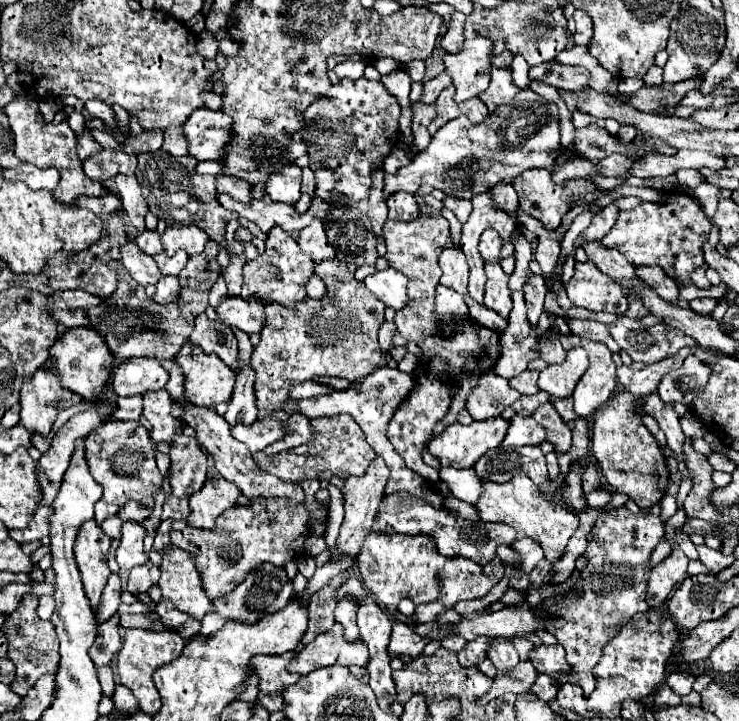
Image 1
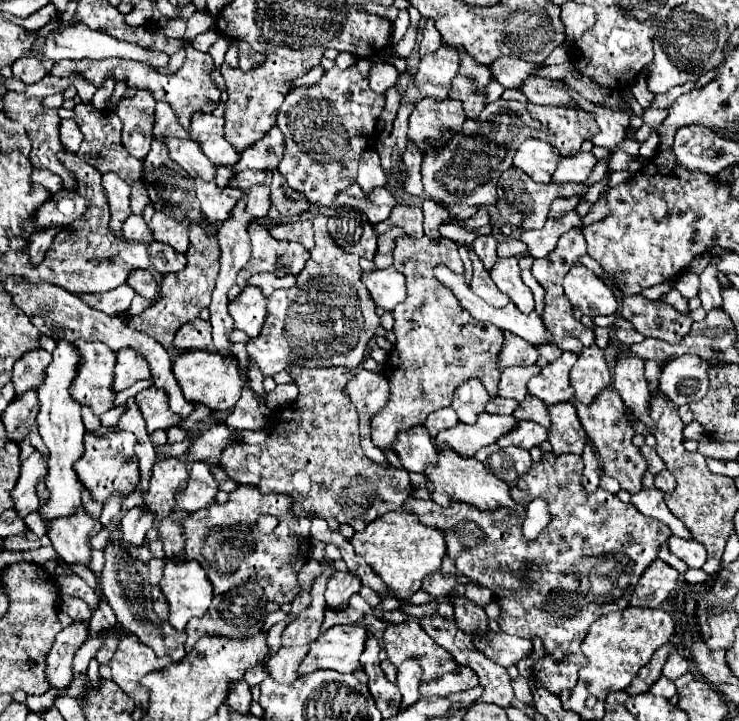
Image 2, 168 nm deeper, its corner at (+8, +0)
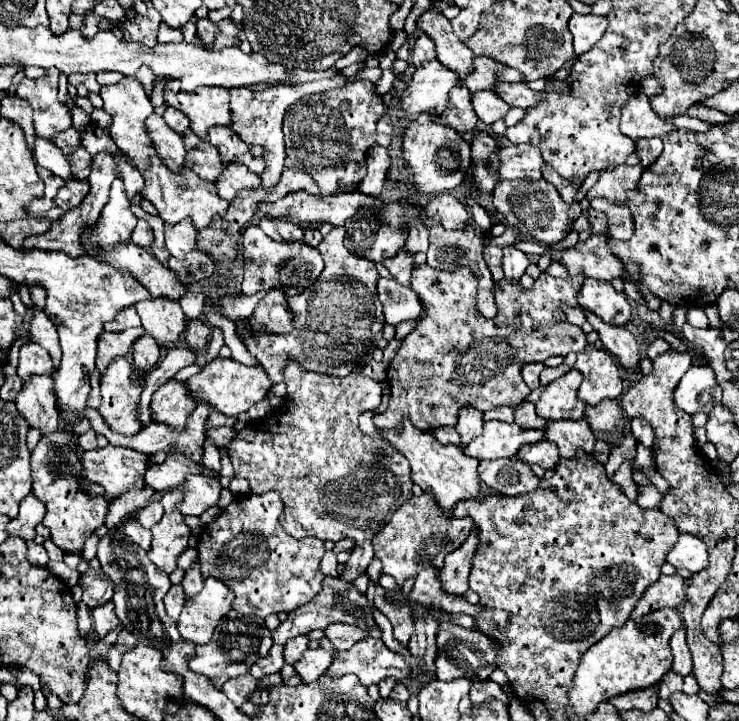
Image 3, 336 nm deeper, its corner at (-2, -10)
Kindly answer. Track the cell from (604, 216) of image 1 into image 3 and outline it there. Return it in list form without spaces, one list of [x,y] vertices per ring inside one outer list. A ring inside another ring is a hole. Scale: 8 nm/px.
[[[427,263],[413,267],[411,287],[423,301],[425,315],[417,319],[415,329],[403,339],[395,359],[389,365],[387,381],[391,389],[391,401],[385,413],[373,417],[375,427],[399,431],[403,425],[403,417],[409,417],[413,427],[417,427],[419,431],[431,431],[443,425],[455,425],[459,409],[467,403],[481,411],[489,411],[501,405],[517,407],[519,403],[523,403],[523,399],[531,393],[531,389],[517,389],[517,385],[525,385],[521,377],[523,363],[545,361],[549,357],[567,355],[569,351],[583,353],[589,345],[587,335],[583,333],[581,327],[569,321],[561,323],[555,319],[555,311],[561,309],[561,305],[569,305],[569,307],[579,305],[575,295],[579,287],[583,285],[583,277],[585,275],[555,279],[547,273],[541,273],[533,289],[511,287],[507,279],[497,281],[495,303],[499,307],[499,315],[489,321],[477,309],[477,277],[471,271],[471,267],[459,267],[457,271],[437,271],[429,267]]]

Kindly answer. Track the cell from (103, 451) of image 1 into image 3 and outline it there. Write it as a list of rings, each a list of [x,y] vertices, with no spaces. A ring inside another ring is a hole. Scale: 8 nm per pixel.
[[[101,447],[95,451],[85,451],[83,453],[83,475],[87,481],[93,481],[105,489],[105,495],[109,499],[119,497],[127,491],[141,491],[145,489],[145,471],[147,471],[147,455],[133,451],[129,447]]]

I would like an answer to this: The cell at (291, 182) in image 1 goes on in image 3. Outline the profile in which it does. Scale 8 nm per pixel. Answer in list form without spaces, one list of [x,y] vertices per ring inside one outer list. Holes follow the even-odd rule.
[[[225,165],[223,175],[219,177],[219,181],[215,185],[223,199],[233,201],[241,189],[257,189],[261,179],[257,183],[255,183],[255,179],[259,179],[259,177],[249,173],[243,165]]]

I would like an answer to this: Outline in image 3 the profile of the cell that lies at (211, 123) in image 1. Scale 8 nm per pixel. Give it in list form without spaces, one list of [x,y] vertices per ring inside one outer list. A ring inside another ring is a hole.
[[[215,125],[209,129],[209,141],[219,149],[219,155],[223,159],[225,165],[229,163],[237,163],[237,165],[245,165],[251,173],[261,175],[263,173],[263,159],[261,157],[253,157],[249,153],[247,143],[243,143],[239,139],[239,135],[235,135],[229,127],[221,127]]]

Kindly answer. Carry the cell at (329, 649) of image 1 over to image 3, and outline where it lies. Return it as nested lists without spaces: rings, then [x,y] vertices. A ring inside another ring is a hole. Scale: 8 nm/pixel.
[[[363,639],[357,641],[351,649],[335,651],[331,667],[325,671],[327,677],[343,677],[347,673],[355,673],[359,681],[369,687],[377,685],[387,677],[395,677],[397,681],[403,681],[409,675],[411,667],[409,663],[389,651],[383,641],[379,639]]]

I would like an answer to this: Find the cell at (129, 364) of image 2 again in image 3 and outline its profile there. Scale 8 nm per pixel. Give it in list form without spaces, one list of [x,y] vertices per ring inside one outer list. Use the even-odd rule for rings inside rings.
[[[143,335],[133,343],[133,381],[139,381],[159,363],[159,345],[151,335]]]

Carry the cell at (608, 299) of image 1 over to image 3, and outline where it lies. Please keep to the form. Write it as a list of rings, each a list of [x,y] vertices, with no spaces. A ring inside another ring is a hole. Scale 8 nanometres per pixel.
[[[585,279],[577,301],[583,309],[595,313],[609,325],[625,327],[631,319],[631,305],[623,293],[617,293],[611,283],[599,279]]]

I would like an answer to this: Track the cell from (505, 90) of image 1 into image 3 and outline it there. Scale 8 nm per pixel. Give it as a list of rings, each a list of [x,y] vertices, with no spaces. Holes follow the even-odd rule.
[[[455,87],[451,91],[451,107],[447,107],[447,111],[443,111],[441,123],[447,123],[449,127],[453,127],[459,133],[467,133],[467,131],[475,129],[477,115],[473,111],[471,91],[467,87],[463,87],[459,91]]]

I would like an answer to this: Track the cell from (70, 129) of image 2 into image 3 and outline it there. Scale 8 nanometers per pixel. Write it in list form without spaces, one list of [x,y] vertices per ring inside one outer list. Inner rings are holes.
[[[71,127],[69,131],[63,131],[63,133],[59,133],[55,139],[53,139],[55,143],[57,143],[57,147],[65,153],[65,155],[71,155],[77,147],[79,147],[79,143],[81,143],[81,139],[79,139],[79,133]]]

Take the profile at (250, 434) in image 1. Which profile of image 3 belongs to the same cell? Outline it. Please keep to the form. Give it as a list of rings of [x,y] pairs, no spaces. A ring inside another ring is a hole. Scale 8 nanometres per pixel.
[[[171,453],[167,455],[165,463],[149,467],[145,479],[147,479],[147,485],[151,485],[155,491],[169,491],[171,487],[183,485],[189,473],[195,473],[195,471],[203,473],[203,469],[205,469],[203,463],[195,463],[191,457],[181,453]]]

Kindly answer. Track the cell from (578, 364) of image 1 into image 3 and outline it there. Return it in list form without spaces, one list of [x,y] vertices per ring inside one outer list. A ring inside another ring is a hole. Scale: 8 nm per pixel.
[[[575,367],[563,377],[551,381],[537,401],[537,415],[545,417],[547,421],[581,419],[587,407],[577,397],[581,381],[583,381],[583,373]]]

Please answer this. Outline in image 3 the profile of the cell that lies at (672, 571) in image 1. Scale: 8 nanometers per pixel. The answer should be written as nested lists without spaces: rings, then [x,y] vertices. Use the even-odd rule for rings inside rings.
[[[661,575],[659,583],[653,583],[639,599],[635,611],[631,613],[633,619],[639,619],[651,611],[671,607],[675,609],[685,599],[685,579],[681,575]]]

